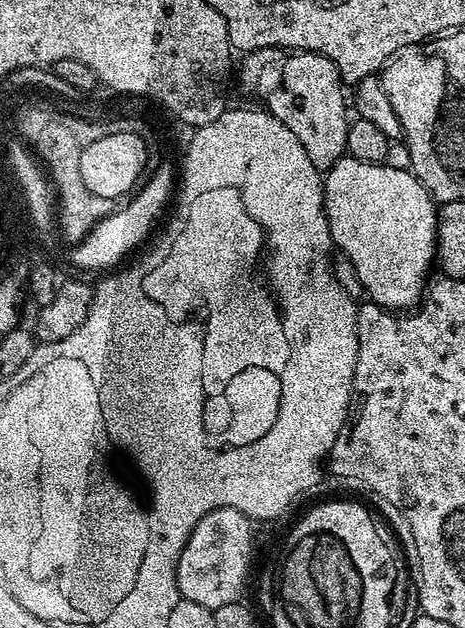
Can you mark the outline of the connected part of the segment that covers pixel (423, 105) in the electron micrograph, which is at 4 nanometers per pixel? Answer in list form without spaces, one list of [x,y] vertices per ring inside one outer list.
[[[428,40],[418,43],[417,46],[405,46],[399,54],[395,54],[380,71],[380,77],[384,84],[384,92],[388,92],[388,100],[400,116],[404,142],[410,147],[412,160],[410,170],[418,177],[420,184],[430,193],[435,203],[443,204],[446,196],[444,186],[444,172],[440,170],[438,160],[434,160],[436,152],[432,152],[432,120],[436,114],[436,106],[442,94],[442,68],[440,64],[426,60],[418,52],[424,52],[428,48]]]

